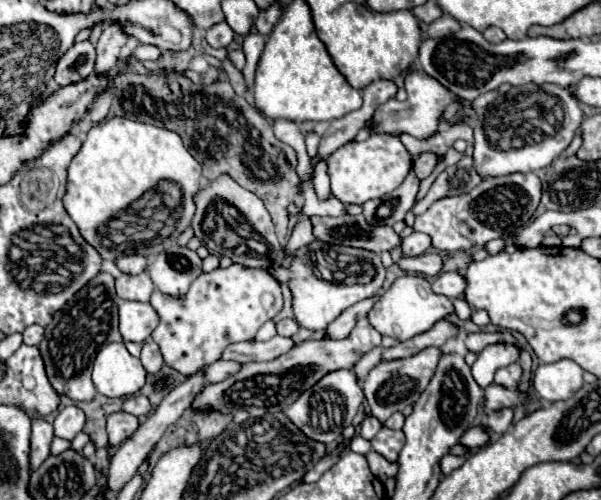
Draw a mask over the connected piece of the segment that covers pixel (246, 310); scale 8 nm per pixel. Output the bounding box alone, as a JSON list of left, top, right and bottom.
[150,263,282,377]

